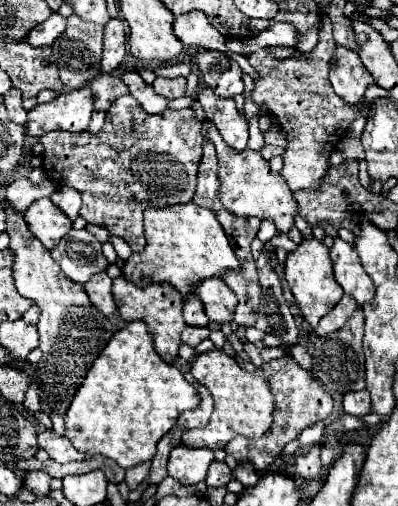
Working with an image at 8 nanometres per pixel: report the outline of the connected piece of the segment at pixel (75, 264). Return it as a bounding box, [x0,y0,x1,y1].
[51,232,109,284]

